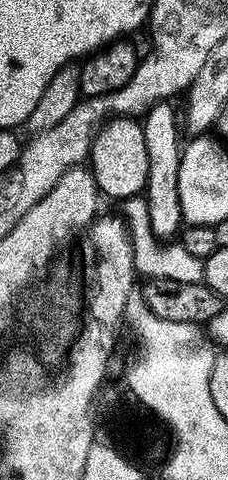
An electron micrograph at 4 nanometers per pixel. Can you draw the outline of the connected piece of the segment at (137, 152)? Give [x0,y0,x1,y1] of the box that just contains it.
[89,116,151,198]

